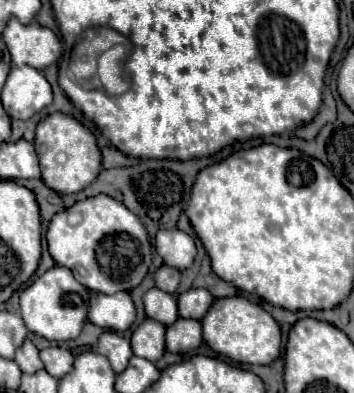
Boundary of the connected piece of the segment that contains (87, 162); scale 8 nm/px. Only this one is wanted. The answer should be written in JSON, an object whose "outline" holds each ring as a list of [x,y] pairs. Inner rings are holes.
{"outline":[[[51,113],[49,117],[45,117],[37,125],[35,147],[39,151],[41,161],[41,179],[47,187],[61,195],[85,189],[89,183],[95,181],[101,171],[101,151],[97,147],[95,135],[71,115]]]}

